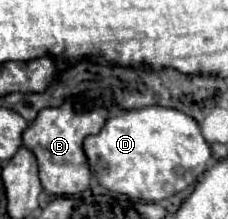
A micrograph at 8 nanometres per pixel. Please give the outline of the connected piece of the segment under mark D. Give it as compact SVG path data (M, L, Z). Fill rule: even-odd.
M162 106L133 110L115 107L113 111L100 134L84 140L92 176L104 188L144 202L160 202L186 190L208 168L212 158L210 144L202 138L194 118Z

